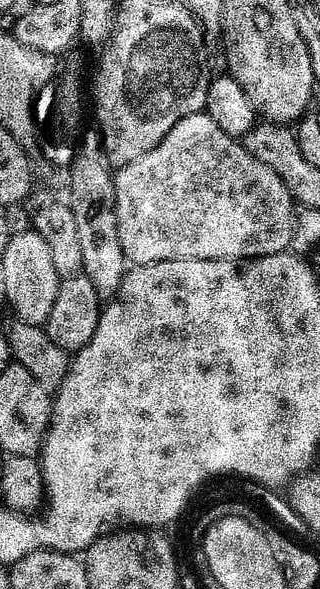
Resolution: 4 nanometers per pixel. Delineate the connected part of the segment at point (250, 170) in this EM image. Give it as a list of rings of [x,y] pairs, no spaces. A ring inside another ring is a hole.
[[[206,114],[188,116],[154,150],[145,152],[142,156],[129,159],[129,164],[121,172],[115,173],[116,181],[116,217],[118,218],[118,238],[122,242],[124,257],[129,265],[157,264],[158,262],[202,262],[203,260],[256,260],[259,256],[277,256],[280,252],[289,251],[292,248],[292,240],[296,236],[297,205],[292,199],[290,190],[270,170],[270,166],[262,166],[258,158],[254,158],[244,148],[241,141],[230,138],[214,126],[214,122]]]

